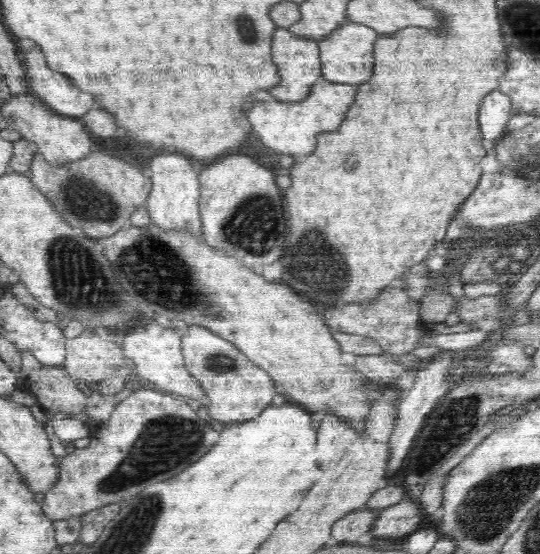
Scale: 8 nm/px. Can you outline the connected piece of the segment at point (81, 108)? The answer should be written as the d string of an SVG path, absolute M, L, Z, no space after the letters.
M37 45L26 51L24 69L30 92L56 115L79 118L94 108L94 96L74 87L66 75L49 69Z

